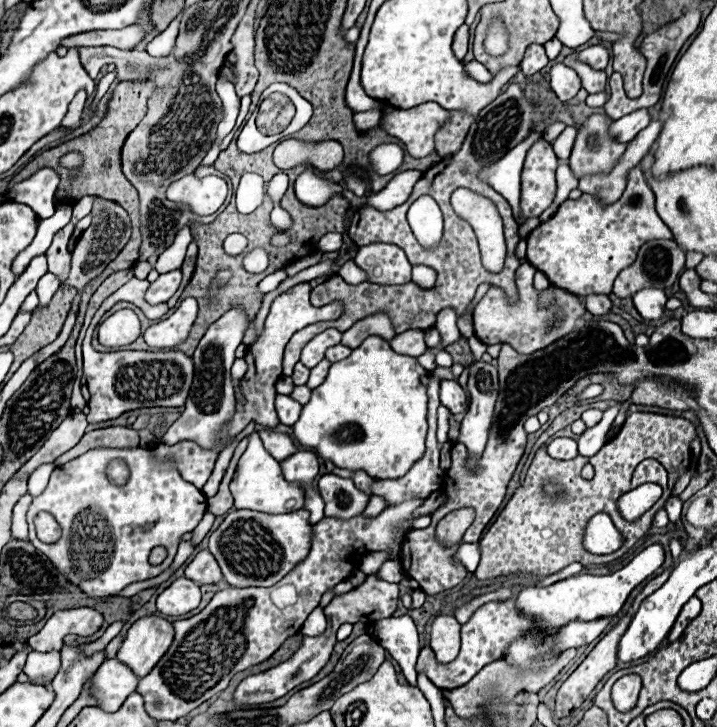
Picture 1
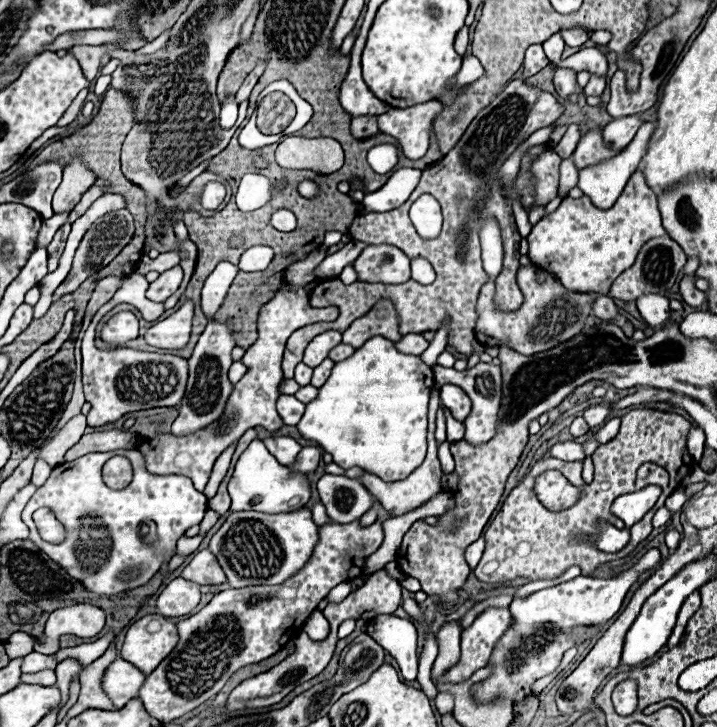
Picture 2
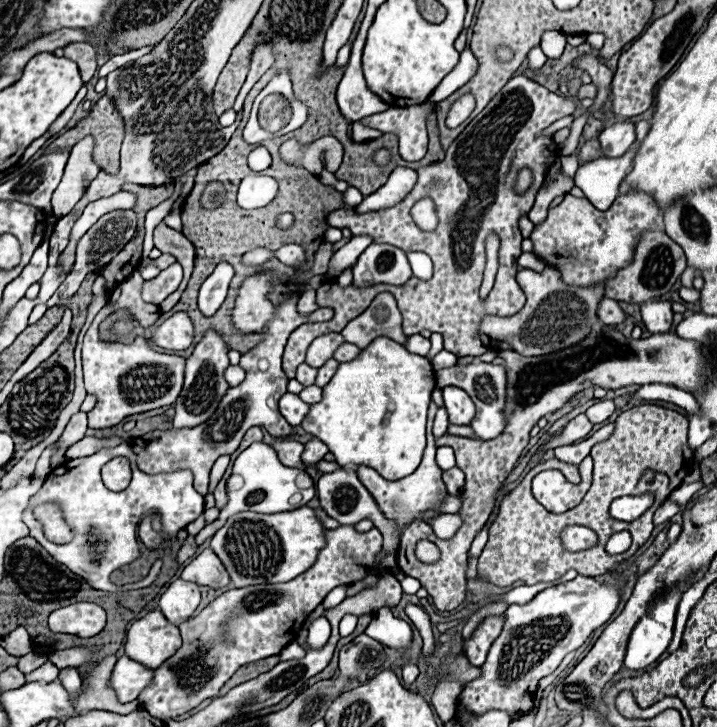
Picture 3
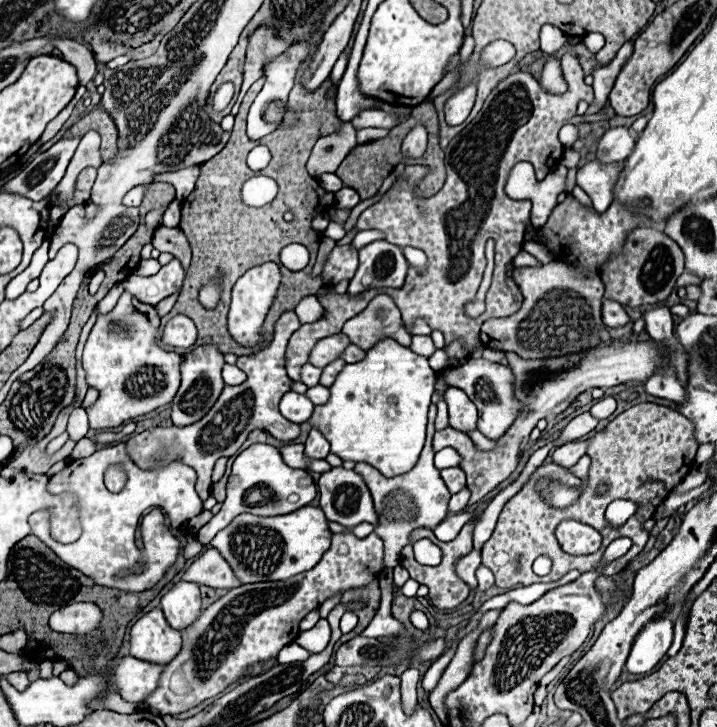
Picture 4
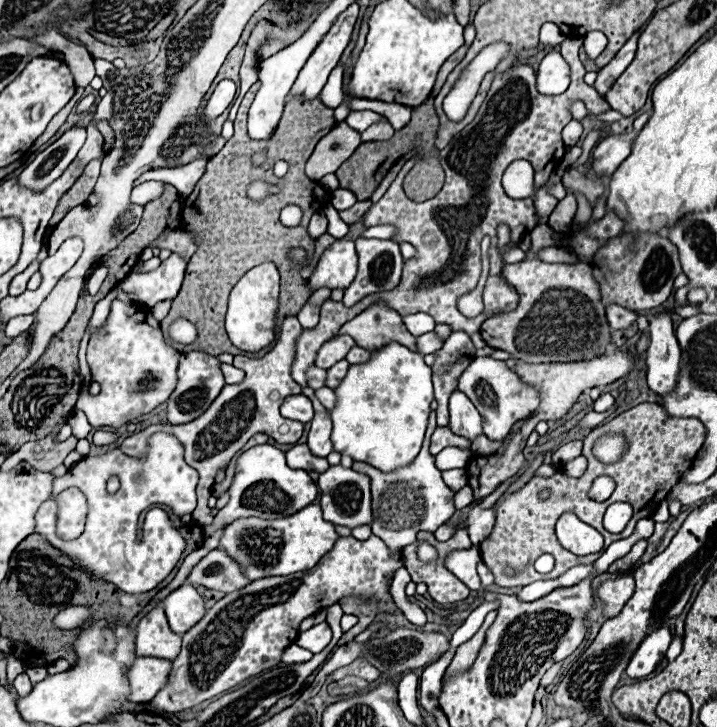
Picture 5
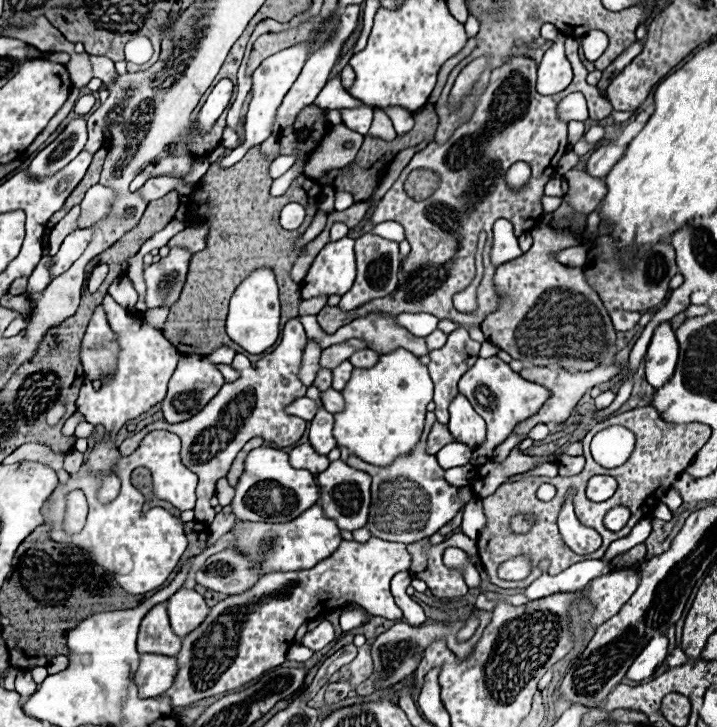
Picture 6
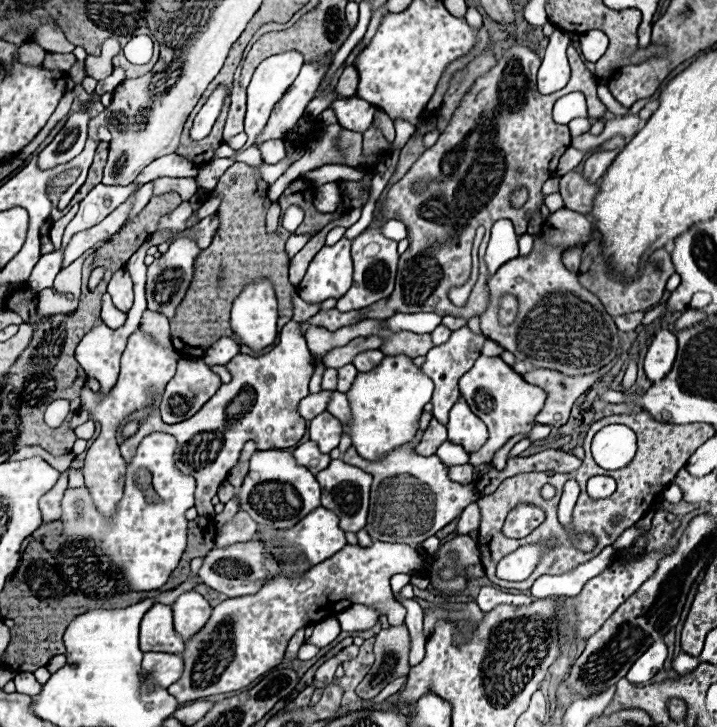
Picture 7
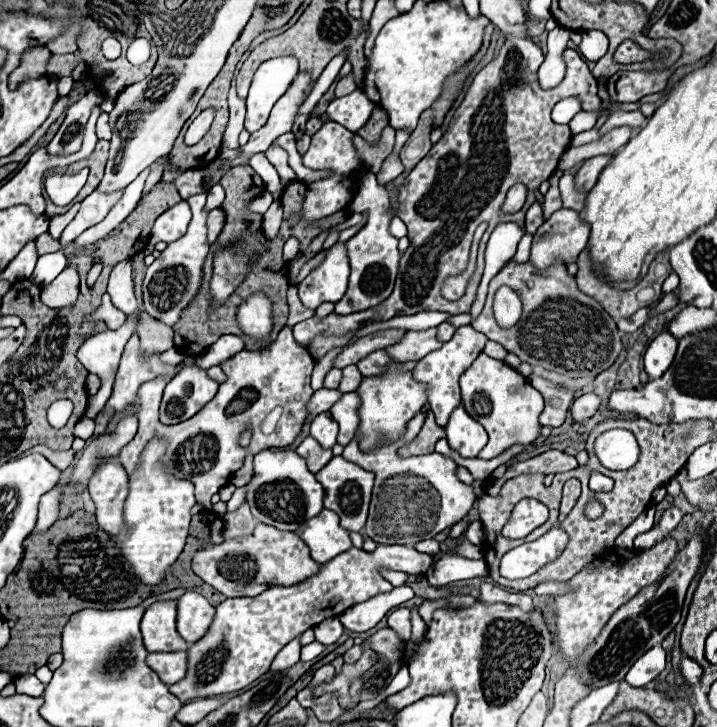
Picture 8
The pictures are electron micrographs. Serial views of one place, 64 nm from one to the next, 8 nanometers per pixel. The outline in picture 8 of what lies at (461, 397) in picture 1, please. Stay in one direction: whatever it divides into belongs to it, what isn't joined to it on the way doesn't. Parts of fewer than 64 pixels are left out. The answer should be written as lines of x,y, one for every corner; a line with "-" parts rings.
462,404
454,408
454,412
450,414
450,420
446,424
446,438
448,444
452,444
452,448
456,448
464,458
474,458
480,452
480,448
484,448
484,444
488,442
484,426
478,424
464,410

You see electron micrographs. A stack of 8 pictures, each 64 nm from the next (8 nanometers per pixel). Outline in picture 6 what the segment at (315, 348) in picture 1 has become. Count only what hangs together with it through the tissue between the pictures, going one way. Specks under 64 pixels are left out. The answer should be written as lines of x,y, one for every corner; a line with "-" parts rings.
350,338
342,344
334,344
334,346
328,346
322,350
322,356
320,356
320,366
322,368
336,368
336,364
348,360
348,356
352,352
356,352
356,348
366,348
366,344
362,340
356,340
356,338

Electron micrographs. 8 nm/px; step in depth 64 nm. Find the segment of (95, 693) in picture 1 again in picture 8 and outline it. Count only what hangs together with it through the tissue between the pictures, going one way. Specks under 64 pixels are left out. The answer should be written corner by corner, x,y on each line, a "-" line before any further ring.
150,652
146,664
160,676
164,684
176,684
186,672
186,652

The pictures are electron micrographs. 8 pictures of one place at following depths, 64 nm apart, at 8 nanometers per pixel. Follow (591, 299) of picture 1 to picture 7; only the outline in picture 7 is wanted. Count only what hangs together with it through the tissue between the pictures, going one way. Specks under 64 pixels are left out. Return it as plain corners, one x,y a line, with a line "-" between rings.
630,312
630,314
624,314
624,316
616,316
614,322
616,322
618,330
632,332
632,330
636,330
640,326
642,316
644,316
644,312

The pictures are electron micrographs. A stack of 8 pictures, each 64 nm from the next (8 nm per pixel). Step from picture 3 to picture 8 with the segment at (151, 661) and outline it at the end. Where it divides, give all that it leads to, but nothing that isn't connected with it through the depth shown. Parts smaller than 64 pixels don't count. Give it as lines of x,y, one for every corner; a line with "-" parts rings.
154,602
142,618
140,630
148,652
180,652
188,644
176,632
176,602

